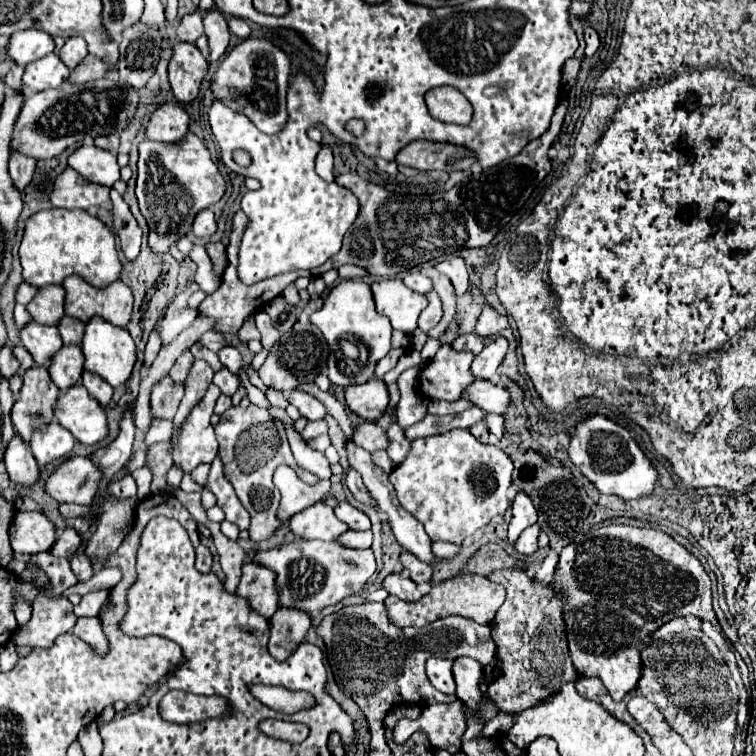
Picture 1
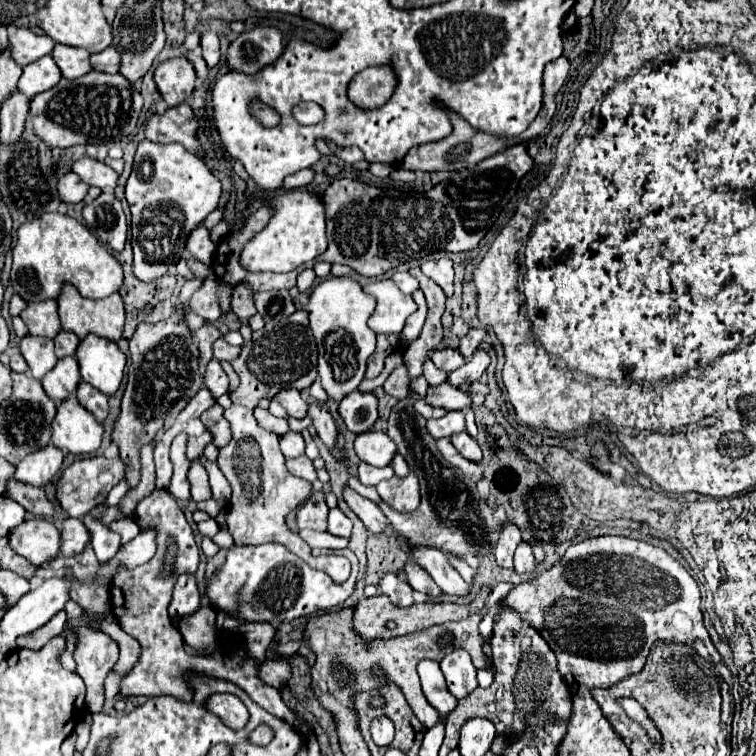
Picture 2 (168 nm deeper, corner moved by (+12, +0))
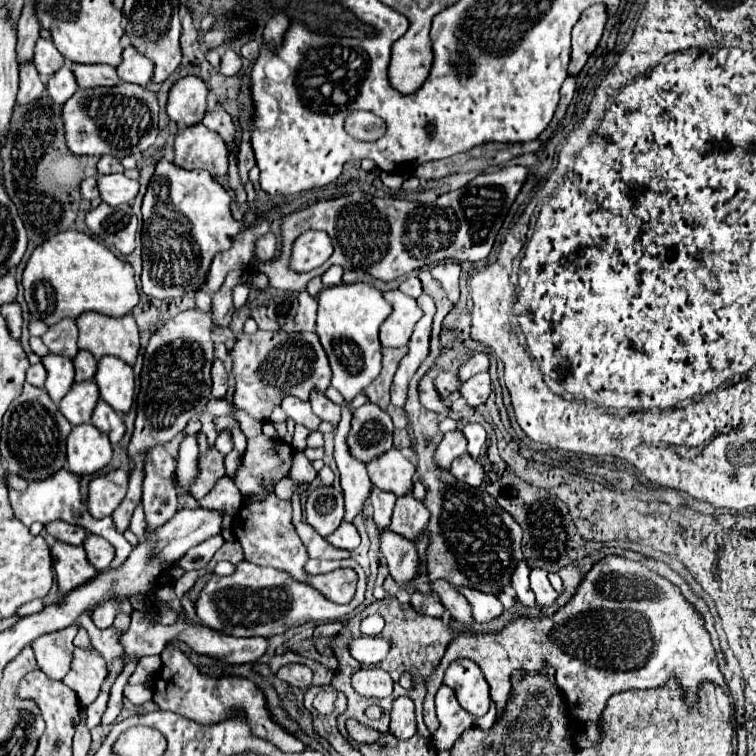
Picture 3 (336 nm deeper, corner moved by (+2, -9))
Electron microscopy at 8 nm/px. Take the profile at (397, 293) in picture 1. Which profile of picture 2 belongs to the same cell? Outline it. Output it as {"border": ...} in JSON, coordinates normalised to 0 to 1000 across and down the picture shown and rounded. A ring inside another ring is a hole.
{"border":[[[516,368],[484,376],[481,386],[497,394],[497,410],[487,421],[487,431],[497,442],[529,442],[537,421],[550,410],[545,392],[529,386]]]}

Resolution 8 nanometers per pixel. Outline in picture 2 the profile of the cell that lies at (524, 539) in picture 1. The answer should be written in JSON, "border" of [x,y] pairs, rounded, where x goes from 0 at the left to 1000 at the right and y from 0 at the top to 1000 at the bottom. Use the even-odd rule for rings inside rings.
{"border":[[[688,717],[680,733],[680,751],[685,759],[696,759],[706,751],[706,733],[704,733],[704,722],[696,717]]]}

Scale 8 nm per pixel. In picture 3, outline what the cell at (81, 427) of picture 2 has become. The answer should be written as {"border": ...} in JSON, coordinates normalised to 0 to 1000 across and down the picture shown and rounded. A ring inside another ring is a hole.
{"border":[[[103,562],[90,578],[90,623],[108,631],[132,623],[148,607],[146,581],[124,562]]]}

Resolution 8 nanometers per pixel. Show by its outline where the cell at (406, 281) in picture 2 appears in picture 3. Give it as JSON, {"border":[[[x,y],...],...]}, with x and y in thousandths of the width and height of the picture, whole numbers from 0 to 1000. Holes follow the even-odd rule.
{"border":[[[542,364],[540,369],[534,369],[526,382],[529,382],[532,388],[548,393],[548,396],[550,396],[553,390],[558,390],[558,374],[556,374],[556,369],[553,369],[550,364]]]}

